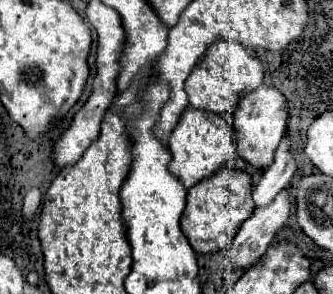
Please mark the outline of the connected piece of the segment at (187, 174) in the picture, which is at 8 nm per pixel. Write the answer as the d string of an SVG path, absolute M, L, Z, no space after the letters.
M187 106L179 118L179 124L169 136L169 150L173 150L173 162L169 164L169 170L177 174L185 188L191 188L203 178L209 178L225 160L233 158L235 146L231 138L231 126L221 114L209 114L205 110Z

